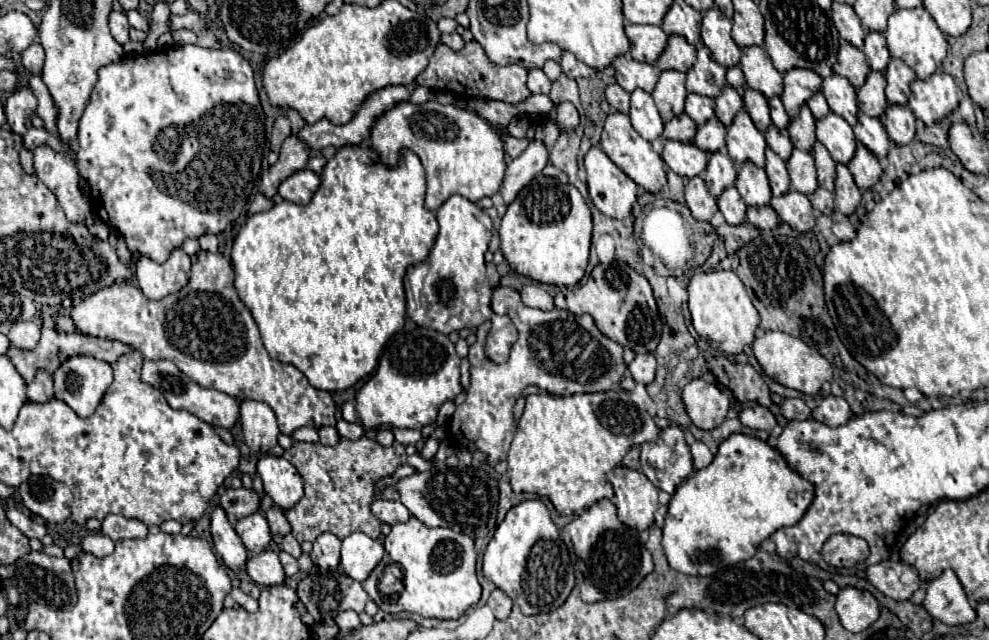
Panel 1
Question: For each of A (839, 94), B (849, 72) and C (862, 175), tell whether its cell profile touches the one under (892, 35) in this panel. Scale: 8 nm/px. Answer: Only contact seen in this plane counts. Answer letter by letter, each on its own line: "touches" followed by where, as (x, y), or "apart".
A: apart
B: apart
C: apart

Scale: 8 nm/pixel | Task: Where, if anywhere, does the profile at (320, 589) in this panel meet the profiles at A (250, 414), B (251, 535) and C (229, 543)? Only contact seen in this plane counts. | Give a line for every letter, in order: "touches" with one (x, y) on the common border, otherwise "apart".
A: apart
B: apart
C: apart

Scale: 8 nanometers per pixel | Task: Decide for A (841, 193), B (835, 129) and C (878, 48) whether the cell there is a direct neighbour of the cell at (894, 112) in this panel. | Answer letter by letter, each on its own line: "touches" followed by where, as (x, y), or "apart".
A: apart
B: apart
C: apart

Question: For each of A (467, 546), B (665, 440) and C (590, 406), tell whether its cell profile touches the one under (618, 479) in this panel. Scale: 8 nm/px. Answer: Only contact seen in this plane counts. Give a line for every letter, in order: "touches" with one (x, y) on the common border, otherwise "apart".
A: apart
B: touches (649, 480)
C: touches (610, 482)

